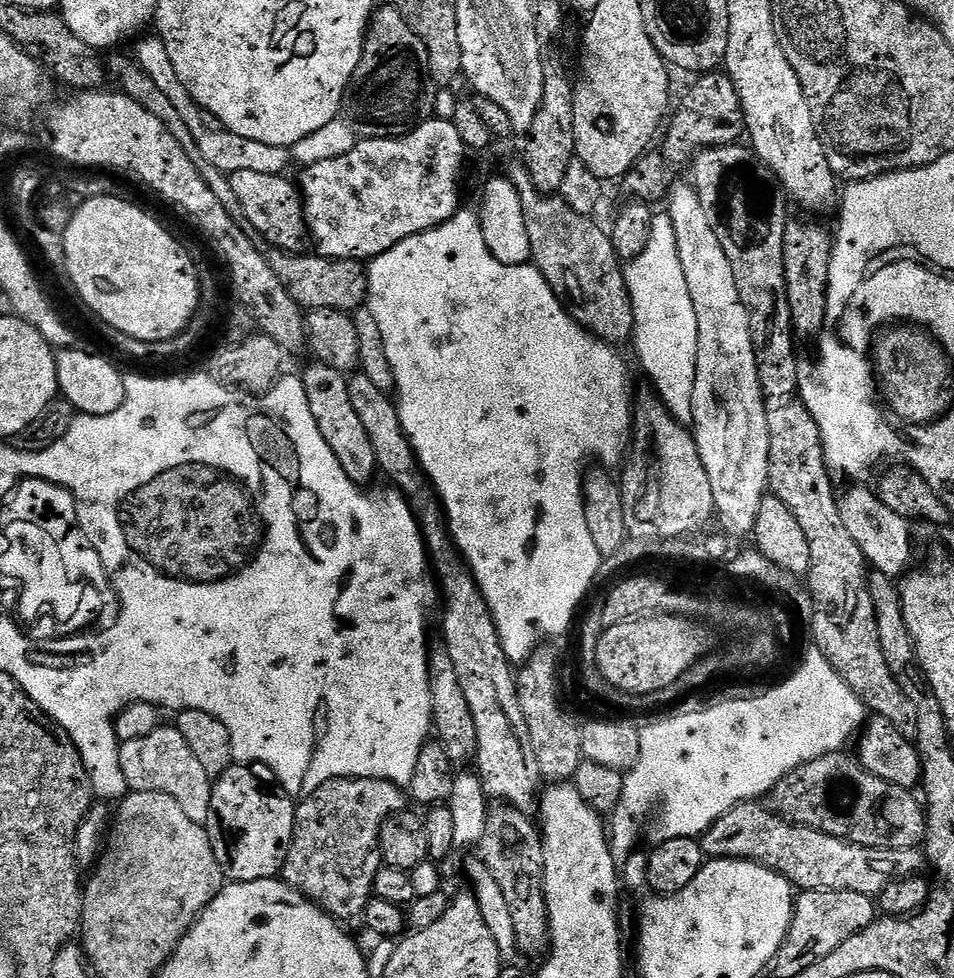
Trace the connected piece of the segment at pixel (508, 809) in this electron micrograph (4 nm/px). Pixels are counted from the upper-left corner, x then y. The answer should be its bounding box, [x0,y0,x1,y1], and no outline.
[478,806,550,957]

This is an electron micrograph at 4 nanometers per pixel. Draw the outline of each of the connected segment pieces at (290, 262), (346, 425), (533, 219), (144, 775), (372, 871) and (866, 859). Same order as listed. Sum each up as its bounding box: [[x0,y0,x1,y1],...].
[[268,247,368,314],[304,362,378,486],[506,163,634,346],[118,726,214,825],[282,776,409,921],[702,802,926,898]]

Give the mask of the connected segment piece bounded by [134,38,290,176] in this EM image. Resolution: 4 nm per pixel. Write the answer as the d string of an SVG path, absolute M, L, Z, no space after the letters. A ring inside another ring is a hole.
M158 38L144 40L134 51L134 59L141 70L154 78L154 83L162 88L162 94L170 98L170 102L182 114L182 122L186 122L190 134L194 134L194 142L198 142L198 150L202 150L202 158L210 162L210 166L218 166L226 174L238 170L251 170L258 174L274 174L279 176L287 173L290 163L289 149L278 146L266 146L266 142L253 142L250 138L242 138L238 134L225 130L223 127L211 128L207 124L205 113L202 111L196 99L182 86L178 74L174 70L174 62L170 62L170 54L166 54L166 46ZM205 120L205 121L204 121Z

